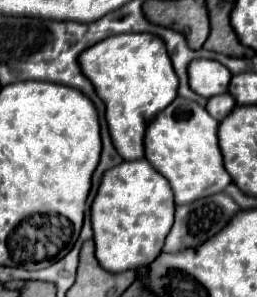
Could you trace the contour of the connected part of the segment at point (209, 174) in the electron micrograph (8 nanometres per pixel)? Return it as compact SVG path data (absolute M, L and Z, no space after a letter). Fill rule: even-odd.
M177 97L149 123L145 131L145 159L165 175L177 205L221 193L231 183L217 143L217 125L219 123L205 111L205 107L183 97Z

